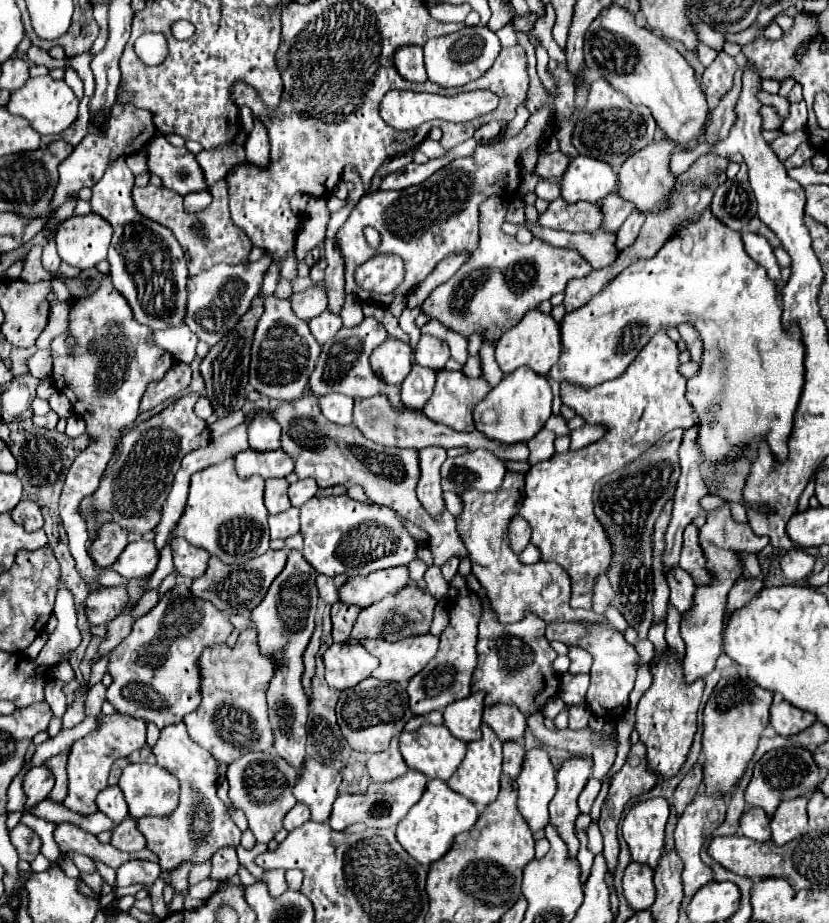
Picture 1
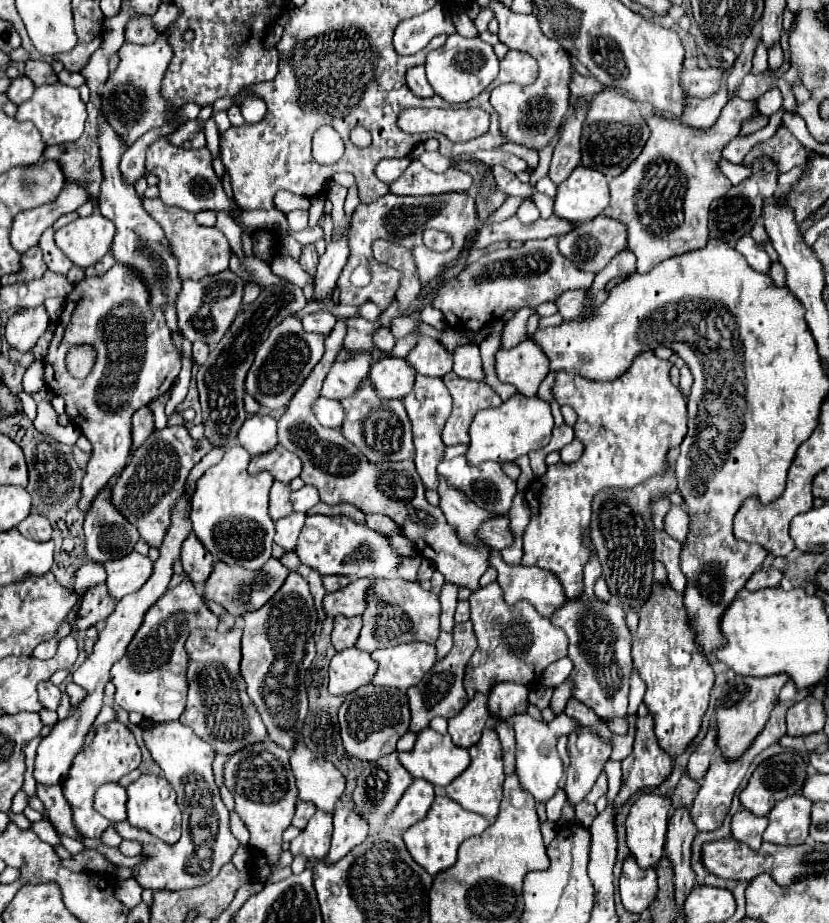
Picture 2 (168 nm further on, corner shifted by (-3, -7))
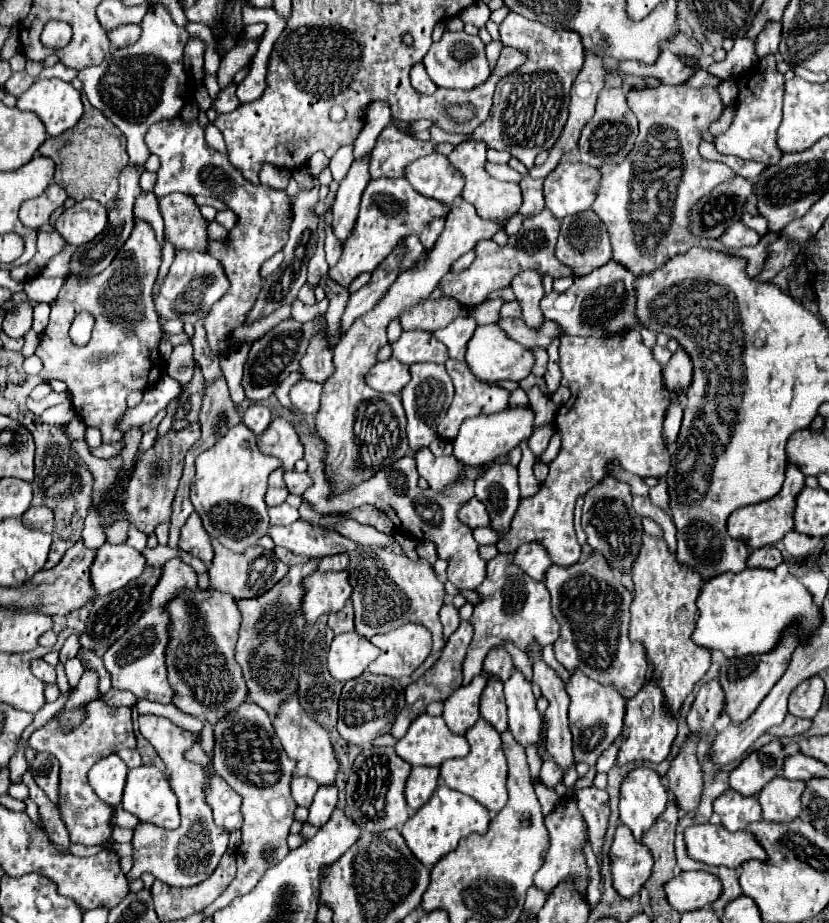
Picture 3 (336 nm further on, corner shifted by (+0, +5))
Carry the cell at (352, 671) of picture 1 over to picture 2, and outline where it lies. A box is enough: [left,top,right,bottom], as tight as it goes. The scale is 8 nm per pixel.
[328,646,378,694]

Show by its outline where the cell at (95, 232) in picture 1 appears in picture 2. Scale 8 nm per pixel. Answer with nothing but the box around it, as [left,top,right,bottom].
[56,212,114,268]

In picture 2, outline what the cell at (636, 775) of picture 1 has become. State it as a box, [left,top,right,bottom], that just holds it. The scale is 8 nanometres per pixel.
[616,714,672,806]

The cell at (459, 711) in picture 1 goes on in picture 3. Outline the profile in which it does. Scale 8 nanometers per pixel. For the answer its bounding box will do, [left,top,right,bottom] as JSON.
[443,674,487,734]

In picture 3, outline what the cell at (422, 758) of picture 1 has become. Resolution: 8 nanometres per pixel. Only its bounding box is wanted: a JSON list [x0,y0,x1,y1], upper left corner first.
[395,716,469,766]

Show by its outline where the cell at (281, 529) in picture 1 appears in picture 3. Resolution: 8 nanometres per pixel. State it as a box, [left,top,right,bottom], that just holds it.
[269,496,301,526]

